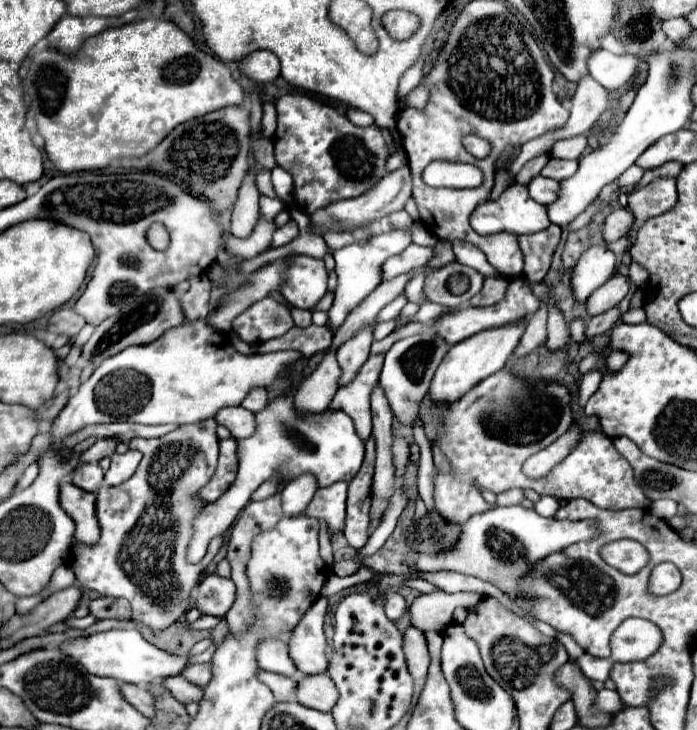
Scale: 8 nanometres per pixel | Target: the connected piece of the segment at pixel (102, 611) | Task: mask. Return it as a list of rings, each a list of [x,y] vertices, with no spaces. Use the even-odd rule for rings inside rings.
[[[96,597],[90,601],[90,613],[96,619],[130,619],[130,605],[124,599]]]

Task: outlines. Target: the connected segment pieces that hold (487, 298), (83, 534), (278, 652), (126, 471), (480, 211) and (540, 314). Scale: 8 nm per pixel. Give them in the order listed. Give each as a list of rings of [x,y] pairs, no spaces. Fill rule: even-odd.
[[[486,277],[482,291],[476,297],[472,297],[470,305],[472,307],[492,307],[504,299],[506,289],[508,289],[508,281],[504,277]]]
[[[74,483],[60,485],[60,505],[72,517],[76,525],[74,539],[80,543],[96,543],[100,537],[100,527],[96,521],[96,505],[94,493],[88,493]]]
[[[280,639],[260,641],[258,649],[256,649],[256,661],[258,661],[260,669],[264,669],[264,671],[274,671],[274,673],[288,675],[288,677],[296,675],[296,667],[294,667],[292,659],[288,657],[288,647]]]
[[[126,451],[122,455],[114,453],[112,455],[112,465],[106,471],[106,475],[104,475],[104,483],[106,485],[120,485],[120,483],[124,483],[136,471],[140,459],[142,459],[140,451]]]
[[[512,183],[496,201],[486,201],[478,205],[470,217],[470,225],[480,235],[502,231],[524,235],[530,221],[530,199],[532,197],[528,195],[528,189],[524,185]]]
[[[540,300],[540,307],[531,319],[526,327],[526,333],[522,335],[518,347],[514,349],[514,355],[518,355],[518,357],[530,353],[530,351],[545,343],[547,339],[548,311],[544,300]]]

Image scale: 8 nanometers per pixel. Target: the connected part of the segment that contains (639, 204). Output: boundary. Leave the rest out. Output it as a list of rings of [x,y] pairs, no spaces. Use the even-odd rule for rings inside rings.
[[[658,177],[650,185],[634,191],[628,195],[628,205],[636,215],[636,223],[630,231],[630,241],[634,241],[636,231],[640,225],[656,215],[670,211],[678,201],[676,195],[676,179],[674,177]]]

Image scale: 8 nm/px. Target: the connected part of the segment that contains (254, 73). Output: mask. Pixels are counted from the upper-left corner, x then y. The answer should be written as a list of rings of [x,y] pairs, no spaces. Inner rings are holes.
[[[266,49],[248,53],[244,59],[238,61],[238,67],[240,67],[242,75],[246,75],[248,79],[252,79],[258,85],[268,85],[280,75],[278,57]]]

